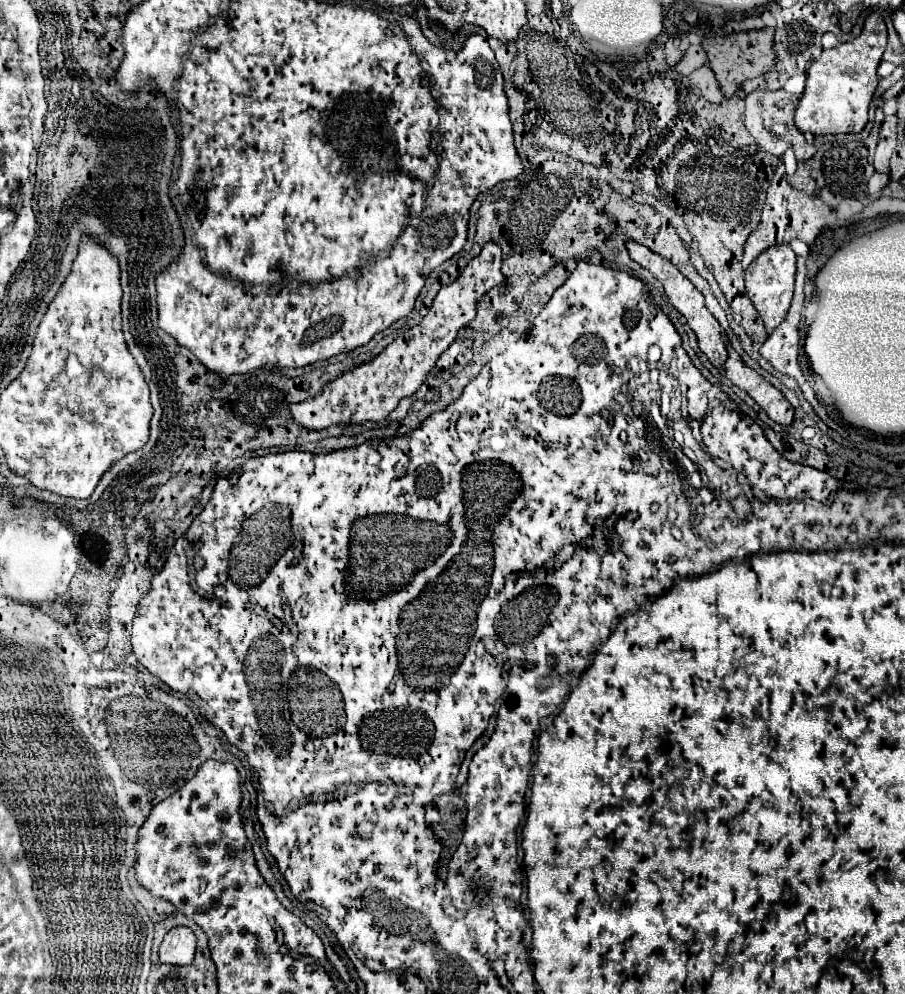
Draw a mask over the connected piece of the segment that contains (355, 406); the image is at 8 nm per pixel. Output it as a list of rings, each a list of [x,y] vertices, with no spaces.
[[[490,240],[484,244],[482,252],[468,262],[468,266],[460,272],[460,276],[454,282],[440,288],[440,292],[432,302],[430,312],[426,314],[426,318],[422,318],[418,326],[400,334],[374,360],[360,364],[344,372],[340,378],[324,384],[322,394],[298,404],[290,404],[290,416],[310,432],[328,430],[330,426],[338,424],[350,426],[368,420],[384,422],[402,398],[414,396],[420,390],[430,370],[436,366],[440,354],[446,352],[450,344],[456,340],[460,328],[468,326],[476,318],[478,302],[482,300],[482,296],[494,286],[504,282],[504,274],[500,268],[502,268],[502,248],[500,244]]]

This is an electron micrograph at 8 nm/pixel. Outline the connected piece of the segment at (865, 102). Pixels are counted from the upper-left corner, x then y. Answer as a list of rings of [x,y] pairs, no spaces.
[[[872,14],[866,18],[864,22],[864,30],[858,38],[854,38],[852,42],[844,42],[832,50],[822,50],[820,58],[812,60],[806,76],[806,90],[800,98],[800,104],[796,108],[796,116],[794,116],[794,122],[796,122],[796,128],[800,132],[810,132],[814,136],[820,136],[820,134],[860,134],[868,122],[868,106],[872,102],[872,96],[874,96],[874,90],[876,90],[876,84],[878,84],[878,74],[876,74],[876,68],[882,60],[882,54],[886,50],[886,40],[888,40],[888,34],[886,34],[886,24],[882,20],[880,14]]]

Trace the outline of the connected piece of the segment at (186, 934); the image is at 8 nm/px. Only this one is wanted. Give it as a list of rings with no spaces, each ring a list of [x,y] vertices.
[[[178,926],[164,936],[160,944],[160,960],[164,964],[190,966],[194,960],[194,950],[196,950],[196,936],[192,934],[190,928]]]

